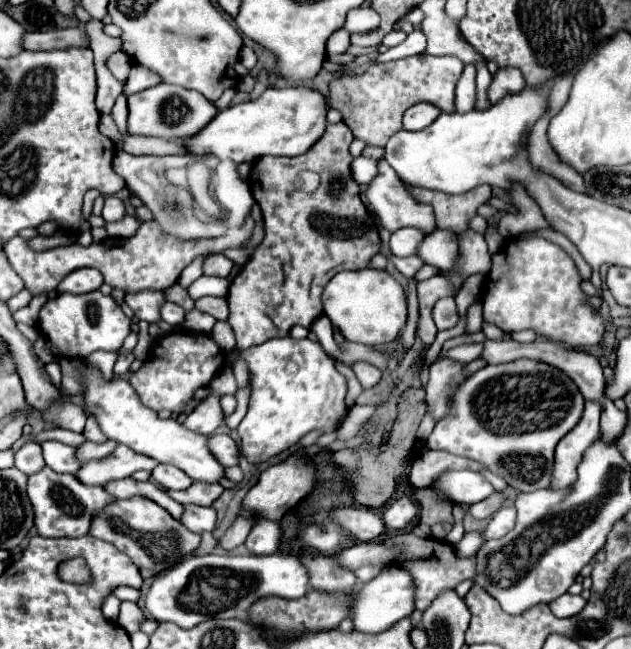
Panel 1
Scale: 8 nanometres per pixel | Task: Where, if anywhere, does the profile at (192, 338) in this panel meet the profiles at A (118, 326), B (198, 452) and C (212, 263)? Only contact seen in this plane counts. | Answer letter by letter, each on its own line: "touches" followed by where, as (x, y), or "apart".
A: apart
B: touches (139, 398)
C: apart

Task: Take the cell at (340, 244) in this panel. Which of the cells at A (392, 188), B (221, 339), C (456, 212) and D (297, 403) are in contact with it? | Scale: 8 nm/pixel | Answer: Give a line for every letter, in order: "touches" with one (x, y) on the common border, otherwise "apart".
A: touches (367, 209)
B: touches (233, 333)
C: apart
D: touches (261, 343)

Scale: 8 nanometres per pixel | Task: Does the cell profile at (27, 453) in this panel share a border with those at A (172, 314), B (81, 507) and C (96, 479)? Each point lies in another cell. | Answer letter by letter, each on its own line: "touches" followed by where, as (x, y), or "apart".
A: apart
B: touches (37, 470)
C: apart

